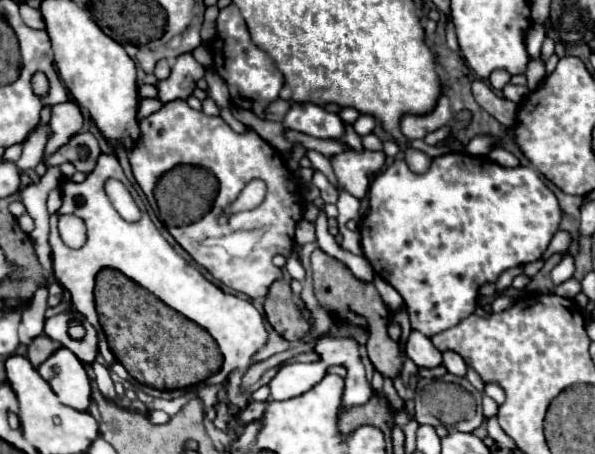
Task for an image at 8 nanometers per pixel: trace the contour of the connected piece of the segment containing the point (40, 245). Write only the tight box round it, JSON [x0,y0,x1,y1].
[21,168,61,274]

